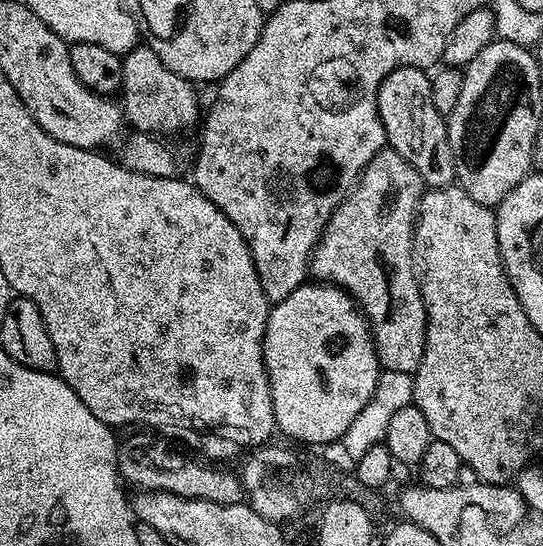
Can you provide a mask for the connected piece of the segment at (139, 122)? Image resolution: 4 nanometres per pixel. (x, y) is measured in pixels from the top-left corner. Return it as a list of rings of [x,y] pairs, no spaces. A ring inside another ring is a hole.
[[[146,45],[134,47],[128,55],[122,56],[122,60],[123,85],[121,96],[123,95],[123,99],[121,98],[121,110],[126,122],[134,130],[144,131],[146,135],[156,137],[171,137],[167,135],[175,135],[178,131],[187,131],[195,122],[195,126],[200,122],[201,110],[198,105],[198,95],[195,92],[196,84],[177,73],[173,73],[173,69],[169,69],[169,65],[165,65],[161,61],[161,57],[157,57],[157,53],[153,53],[151,47]]]

